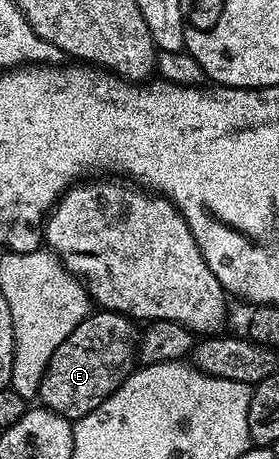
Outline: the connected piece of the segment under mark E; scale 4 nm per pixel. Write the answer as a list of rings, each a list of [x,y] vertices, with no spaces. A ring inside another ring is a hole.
[[[103,308],[89,313],[83,318],[62,340],[62,344],[56,346],[56,350],[50,356],[48,362],[43,363],[44,375],[40,378],[40,398],[47,409],[60,414],[66,419],[75,420],[93,412],[104,400],[106,400],[134,370],[138,362],[138,329],[137,323],[127,314],[119,314],[113,310]]]

